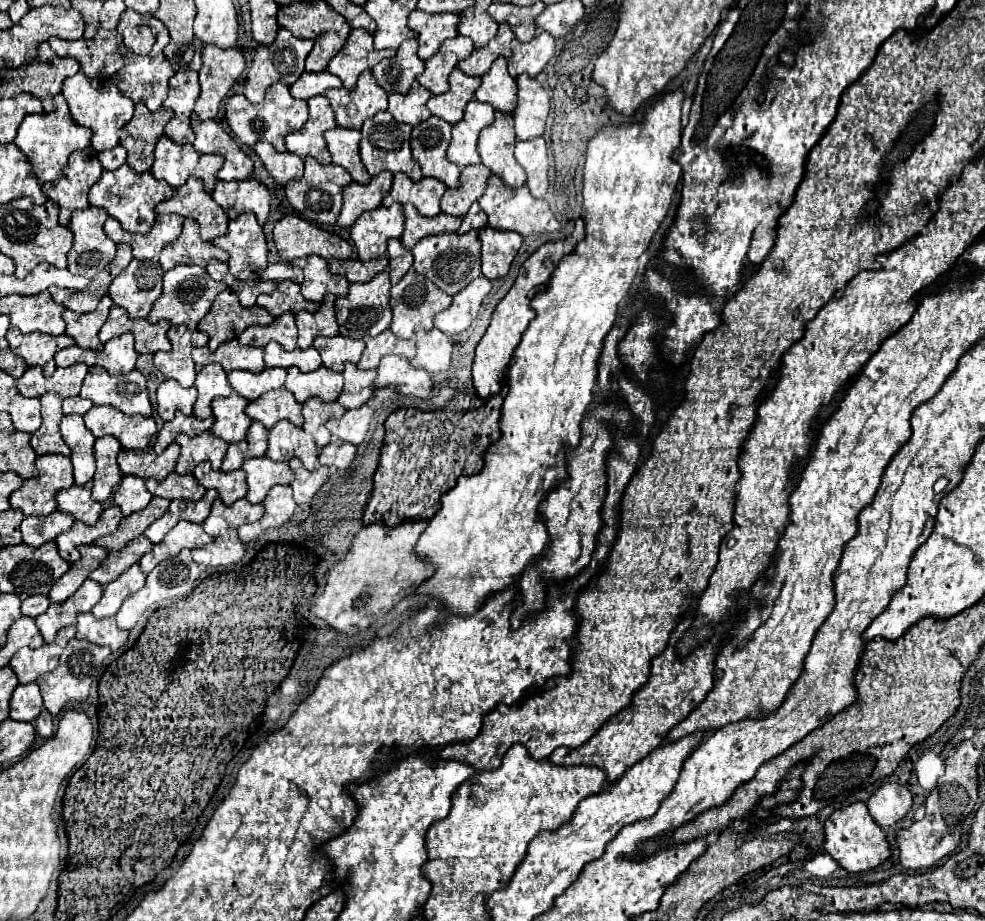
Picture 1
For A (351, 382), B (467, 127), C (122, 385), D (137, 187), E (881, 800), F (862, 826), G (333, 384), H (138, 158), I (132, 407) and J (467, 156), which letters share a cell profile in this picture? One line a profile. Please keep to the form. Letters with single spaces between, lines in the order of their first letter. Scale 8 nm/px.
A
B J
C I
D
E
F
G
H

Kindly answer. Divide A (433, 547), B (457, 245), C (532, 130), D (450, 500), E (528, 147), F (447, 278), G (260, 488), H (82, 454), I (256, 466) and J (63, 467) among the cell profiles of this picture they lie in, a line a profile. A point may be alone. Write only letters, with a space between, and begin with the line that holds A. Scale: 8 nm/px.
A D
B F
C
E
G I
H
J

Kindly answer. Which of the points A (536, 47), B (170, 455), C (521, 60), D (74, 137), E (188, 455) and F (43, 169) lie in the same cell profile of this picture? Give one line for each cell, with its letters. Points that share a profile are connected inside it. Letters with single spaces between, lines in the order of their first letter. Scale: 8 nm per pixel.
A C
B
D F
E

